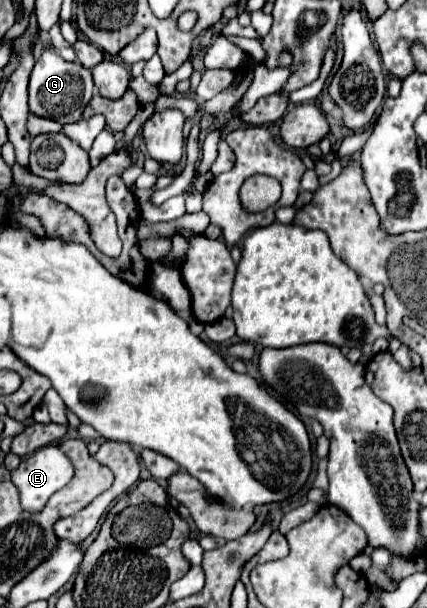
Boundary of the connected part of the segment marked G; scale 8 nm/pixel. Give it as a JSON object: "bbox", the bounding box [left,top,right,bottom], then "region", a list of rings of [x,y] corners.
{"bbox":[29,51,93,125],"region":[[[43,51],[33,67],[29,81],[29,111],[47,119],[55,119],[63,125],[81,121],[83,111],[93,97],[93,77],[91,71],[79,63],[69,63],[61,59],[55,51]]]}

